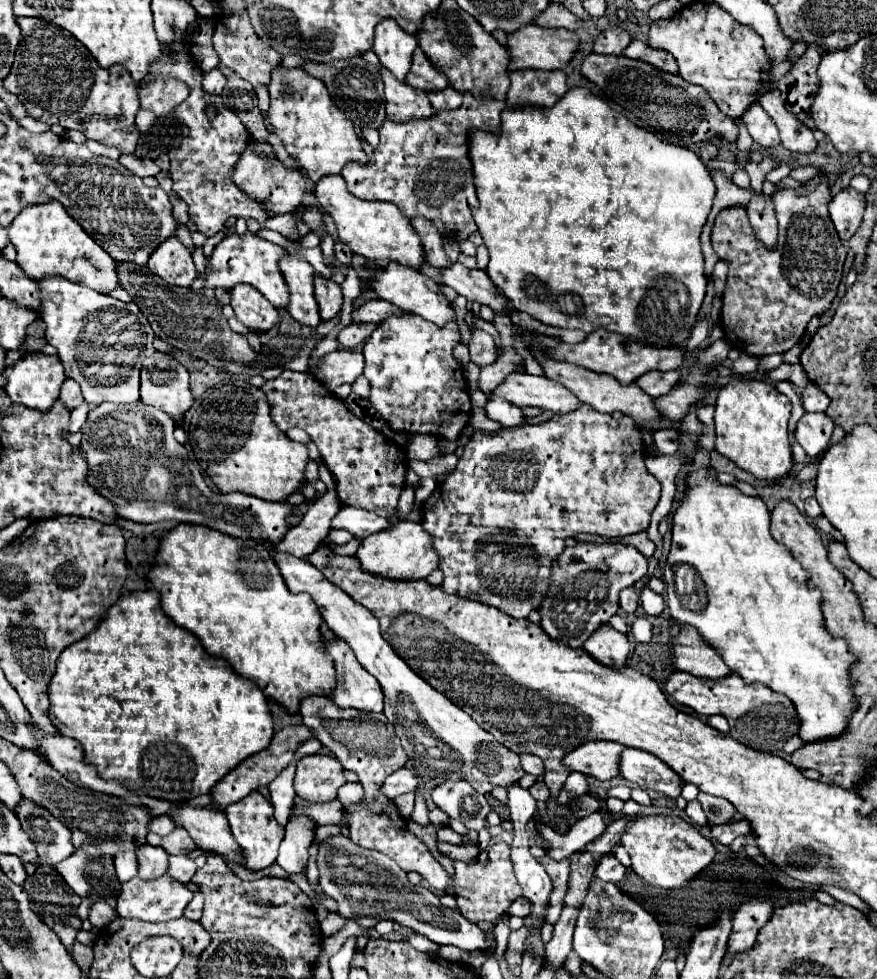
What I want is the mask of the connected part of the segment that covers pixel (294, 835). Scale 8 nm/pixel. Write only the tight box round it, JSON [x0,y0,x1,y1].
[276,814,316,874]

